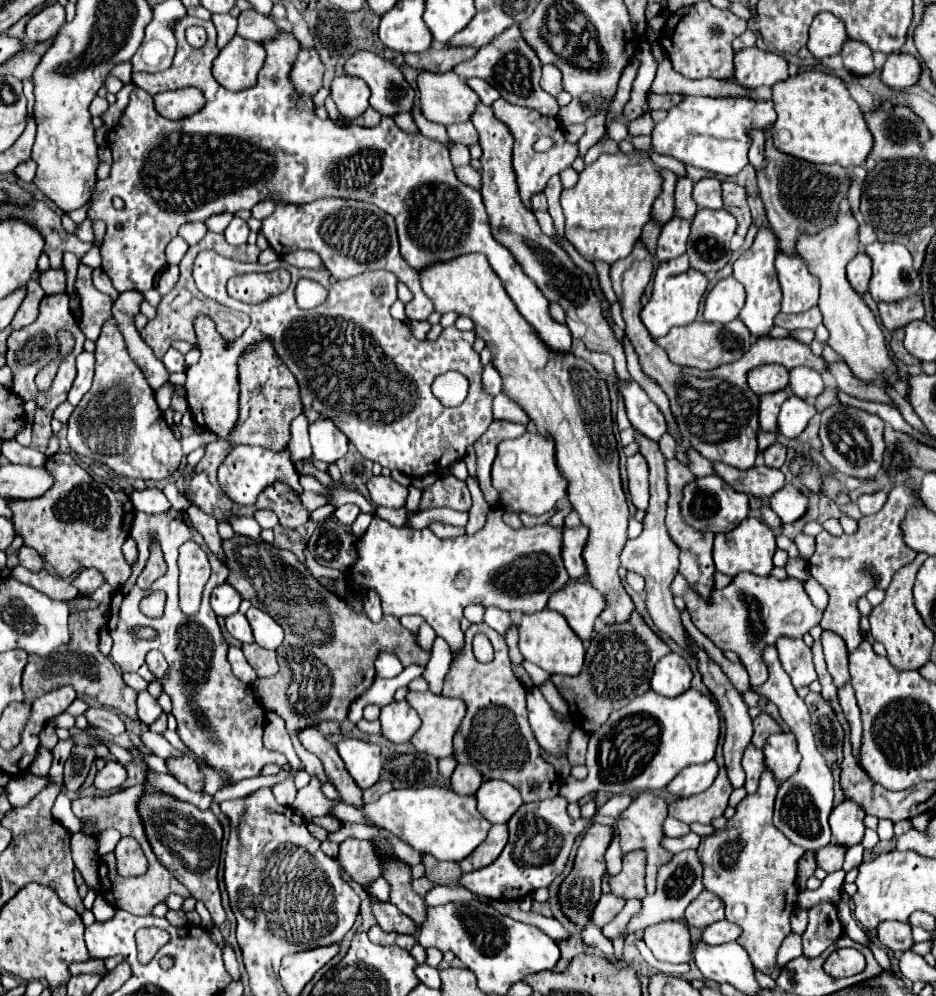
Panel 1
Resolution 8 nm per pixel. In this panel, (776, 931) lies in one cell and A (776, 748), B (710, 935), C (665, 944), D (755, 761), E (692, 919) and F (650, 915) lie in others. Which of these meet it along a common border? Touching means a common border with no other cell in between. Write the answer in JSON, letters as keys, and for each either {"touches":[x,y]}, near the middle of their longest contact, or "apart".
{"A":{"touches":[773,776]},"B":{"touches":[735,924]},"C":"apart","D":{"touches":[758,784]},"E":{"touches":[719,898]},"F":{"touches":[702,869]}}

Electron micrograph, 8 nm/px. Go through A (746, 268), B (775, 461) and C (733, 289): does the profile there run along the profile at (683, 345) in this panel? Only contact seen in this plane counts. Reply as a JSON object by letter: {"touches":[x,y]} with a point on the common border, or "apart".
{"A":{"touches":[747,327]},"B":"apart","C":{"touches":[719,323]}}

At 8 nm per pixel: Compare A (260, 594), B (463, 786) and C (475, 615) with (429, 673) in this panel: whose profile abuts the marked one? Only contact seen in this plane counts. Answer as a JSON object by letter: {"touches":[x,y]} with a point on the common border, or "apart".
{"A":{"touches":[429,657]},"B":"apart","C":"apart"}

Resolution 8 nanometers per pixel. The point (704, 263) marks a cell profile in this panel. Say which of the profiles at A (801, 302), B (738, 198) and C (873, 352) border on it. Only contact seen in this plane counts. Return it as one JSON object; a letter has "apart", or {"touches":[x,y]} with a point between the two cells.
{"A":"apart","B":{"touches":[733,216]},"C":"apart"}

